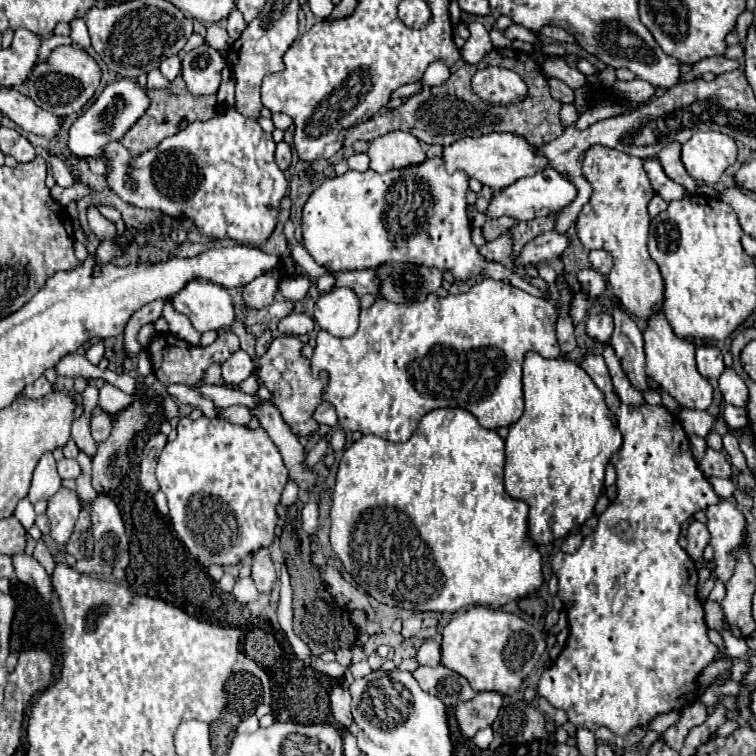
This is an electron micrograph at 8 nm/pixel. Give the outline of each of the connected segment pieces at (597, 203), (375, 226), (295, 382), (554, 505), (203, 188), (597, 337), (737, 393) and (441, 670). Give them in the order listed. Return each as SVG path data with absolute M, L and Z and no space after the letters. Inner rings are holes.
M589 148L583 160L583 176L593 186L593 194L577 218L579 240L585 248L601 248L613 256L613 270L607 276L613 294L627 312L649 320L663 308L665 282L657 264L653 264L653 258L647 252L647 204L655 192L643 170L643 160L611 148Z
M441 156L385 174L373 172L371 168L365 172L349 170L343 176L325 180L309 196L303 208L303 242L313 260L327 268L329 274L377 268L387 262L435 266L441 272L451 272L459 282L479 275L509 280L515 288L549 300L559 312L561 292L557 284L551 284L549 292L545 292L509 268L479 256L471 240L467 192L469 176L461 170L449 174ZM415 212L425 212L425 218L417 222Z
M297 336L273 338L267 352L257 360L259 372L251 374L247 380L243 380L239 384L239 390L253 395L259 390L259 382L263 382L273 396L271 402L279 408L283 420L291 426L291 430L299 436L309 436L309 434L315 434L319 428L319 424L311 416L313 416L313 410L317 408L317 404L323 402L321 396L323 396L323 390L327 384L327 376L323 374L321 378L313 378L309 360L301 356L301 346L303 344Z
M529 352L523 364L523 396L523 416L509 428L505 440L505 490L529 506L529 540L535 546L543 546L577 530L593 514L593 506L603 490L605 466L621 446L621 432L617 432L617 420L613 412L609 412L599 388L583 368L567 358L545 360L543 356ZM551 514L555 516L553 530L547 526Z
M227 108L221 116L215 116L213 120L189 124L189 128L177 132L177 136L165 138L157 148L143 152L137 158L133 158L121 142L109 144L103 156L107 158L107 154L115 154L109 162L107 180L109 188L119 198L137 208L161 210L173 218L185 214L187 220L193 220L197 224L201 234L213 238L263 244L275 228L279 200L287 194L285 174L277 168L273 160L275 142L271 134L265 132L255 120L239 114L235 108Z
M599 312L599 314L589 316L589 320L585 322L585 332L595 342L607 344L611 340L611 334L613 334L613 316L611 316L611 312Z
M725 370L719 378L719 390L723 394L723 400L727 404L733 404L733 406L747 406L747 386L745 382L733 372L733 370Z
M443 664L437 668L419 666L411 674L425 692L443 700L445 706L455 706L457 702L471 700L475 696L475 690L469 686L469 682L457 672L445 668Z

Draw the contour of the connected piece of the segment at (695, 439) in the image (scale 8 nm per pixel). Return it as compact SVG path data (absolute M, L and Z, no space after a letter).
M689 436L689 442L691 442L691 452L695 456L695 460L699 462L703 456L705 456L705 438L701 436Z

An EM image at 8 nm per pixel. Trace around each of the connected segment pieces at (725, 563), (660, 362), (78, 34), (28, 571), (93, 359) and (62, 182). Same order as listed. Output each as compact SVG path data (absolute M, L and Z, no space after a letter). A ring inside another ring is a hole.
M721 500L715 506L709 506L705 510L707 516L707 528L711 532L711 546L715 550L715 572L717 572L717 584L711 590L709 598L711 602L721 602L725 596L725 580L729 580L733 572L735 560L731 558L731 552L741 546L745 540L745 518L739 512L739 508L733 502Z
M663 312L655 314L649 320L643 338L645 338L645 354L647 354L647 366L645 366L647 376L653 378L665 394L673 396L681 408L709 410L713 402L713 388L707 382L707 378L703 378L695 368L695 346L673 334Z
M75 18L69 22L69 38L73 40L73 44L81 46L81 48L89 48L91 42L89 42L89 34L87 34L87 28L85 28L85 22L81 18Z
M15 554L11 560L13 560L15 576L17 576L19 582L33 586L45 600L49 600L53 596L49 574L43 570L43 566L33 556Z
M101 340L99 344L91 346L85 356L87 356L87 360L89 360L93 366L99 366L99 362L103 360L103 352L105 352L105 344L103 344L103 340Z
M51 158L51 174L55 178L55 182L61 186L61 188L71 188L75 184L75 178L73 174L69 172L69 168L59 160L59 158Z

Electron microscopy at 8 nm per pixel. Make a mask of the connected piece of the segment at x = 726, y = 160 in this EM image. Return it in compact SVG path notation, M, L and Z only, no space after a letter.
M707 130L695 132L681 148L681 162L691 178L715 186L727 166L735 162L737 146L727 134Z

